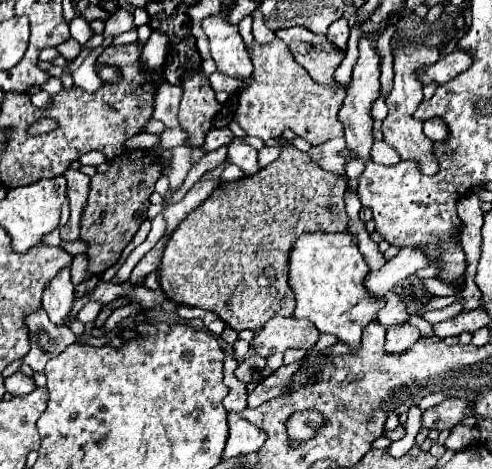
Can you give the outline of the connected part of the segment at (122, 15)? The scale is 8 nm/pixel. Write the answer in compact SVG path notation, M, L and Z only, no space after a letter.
M118 8L118 12L114 12L108 22L106 22L106 30L104 30L104 38L110 38L110 36L116 36L116 34L122 34L122 32L128 32L132 30L134 24L132 24L132 14Z

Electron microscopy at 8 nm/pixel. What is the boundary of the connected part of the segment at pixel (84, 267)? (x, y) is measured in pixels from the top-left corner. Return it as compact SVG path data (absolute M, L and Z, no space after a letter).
M78 254L78 256L74 256L72 268L70 268L74 286L80 286L82 282L86 282L86 280L90 278L90 270L88 270L88 266L90 266L90 262L88 262L88 256L86 256L86 254Z

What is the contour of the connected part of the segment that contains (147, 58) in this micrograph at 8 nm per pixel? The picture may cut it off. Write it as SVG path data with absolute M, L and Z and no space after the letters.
M152 32L152 36L148 38L148 42L144 44L142 48L142 54L140 54L140 60L142 60L142 66L150 72L158 72L164 64L164 54L166 54L166 44L168 44L168 38L164 38L162 34L158 32Z

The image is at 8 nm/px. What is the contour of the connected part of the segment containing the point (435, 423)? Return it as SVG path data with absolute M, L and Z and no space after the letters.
M446 398L438 406L422 414L422 426L436 430L452 430L466 416L472 416L472 402L466 398Z

